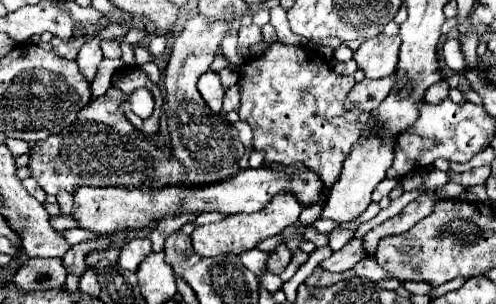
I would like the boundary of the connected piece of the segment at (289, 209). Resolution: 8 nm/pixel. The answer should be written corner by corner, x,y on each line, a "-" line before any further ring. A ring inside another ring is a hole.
280,194
280,198
272,198
272,202
260,212
230,214
220,222
214,222
208,226
196,226
192,232
192,248
202,258
218,256
224,252
228,252
228,254
246,252
246,250
252,250
260,240
280,234
286,226
290,226
292,222
298,220
300,212
302,212
302,206
296,202
296,198
284,198
284,194

